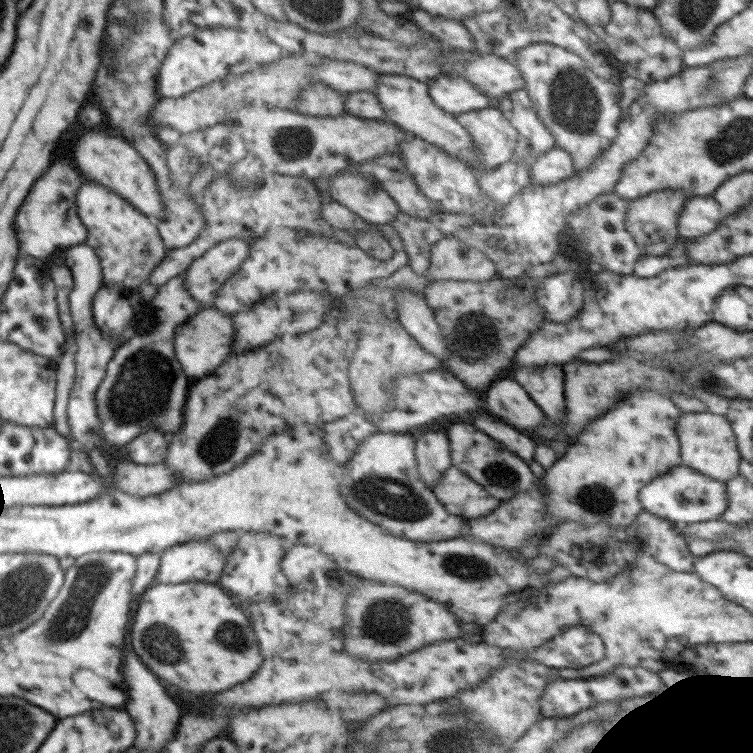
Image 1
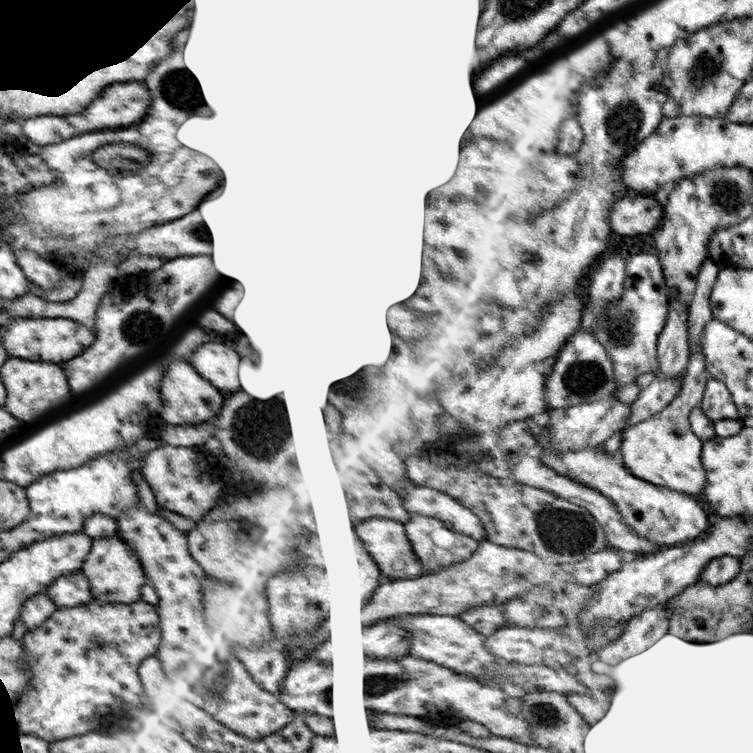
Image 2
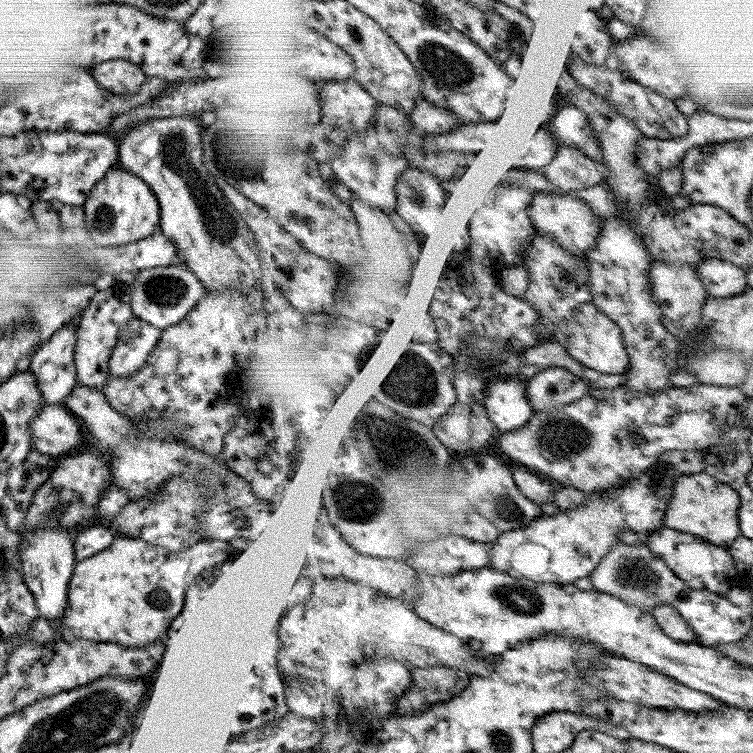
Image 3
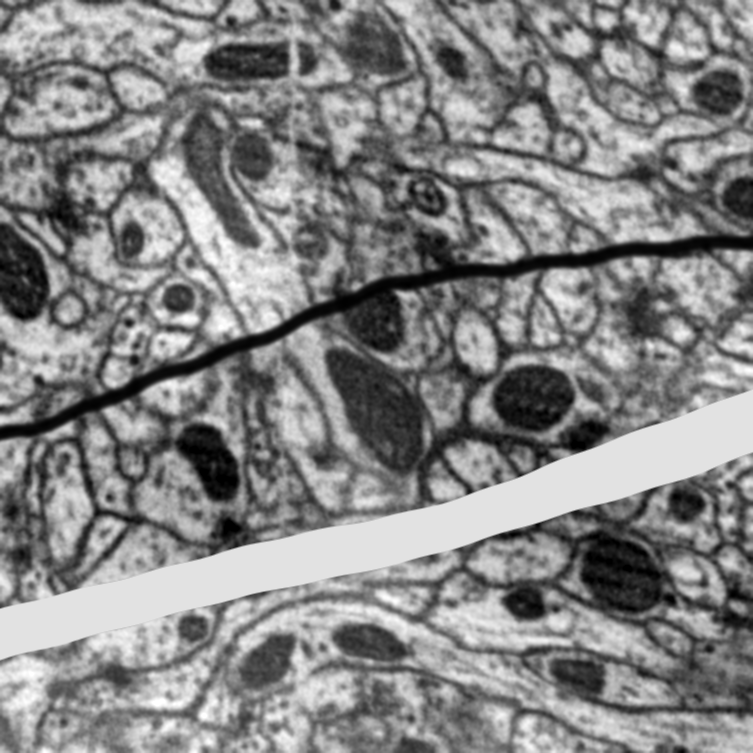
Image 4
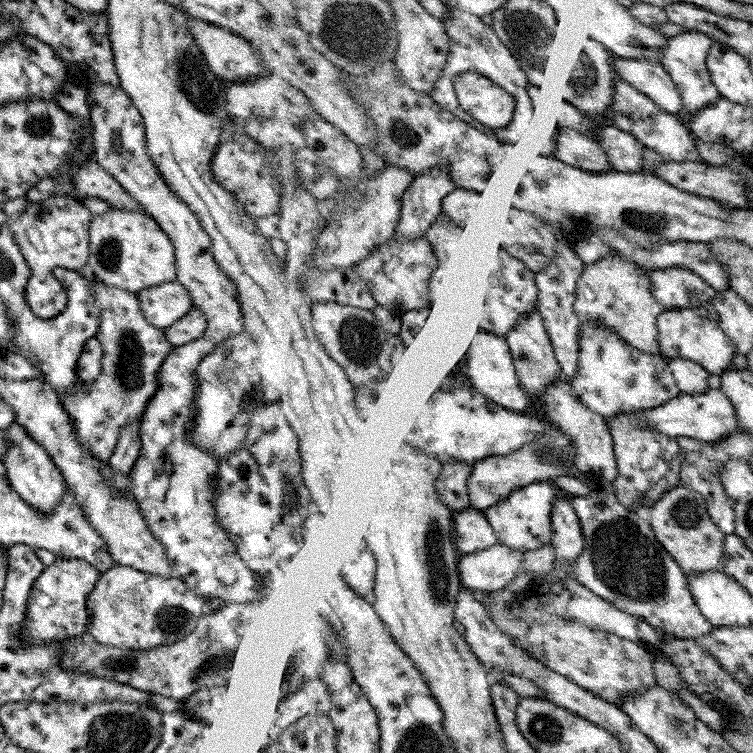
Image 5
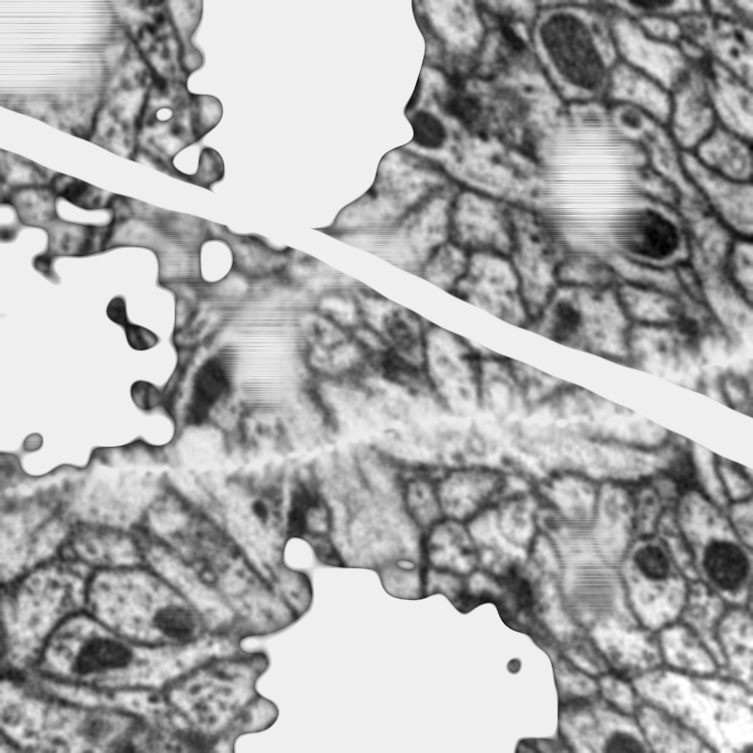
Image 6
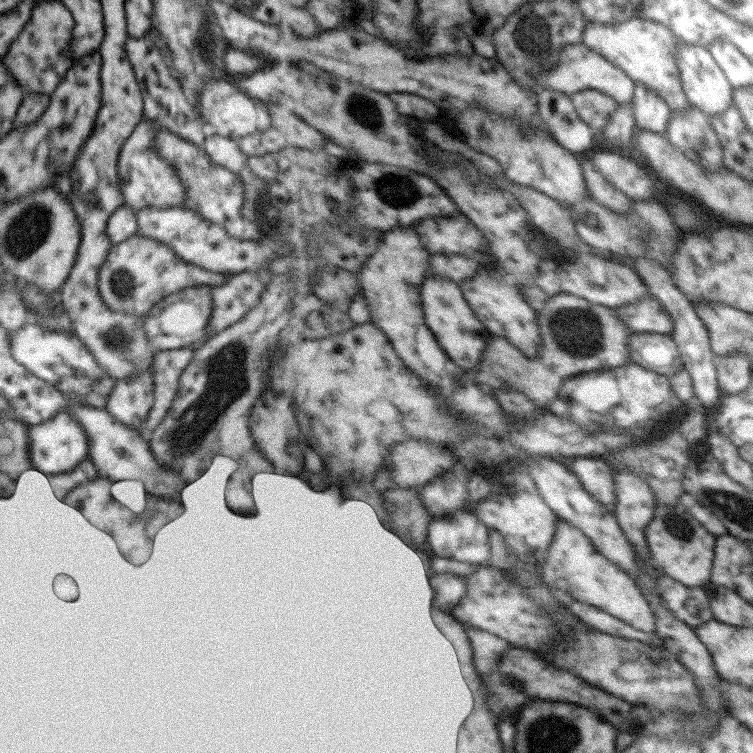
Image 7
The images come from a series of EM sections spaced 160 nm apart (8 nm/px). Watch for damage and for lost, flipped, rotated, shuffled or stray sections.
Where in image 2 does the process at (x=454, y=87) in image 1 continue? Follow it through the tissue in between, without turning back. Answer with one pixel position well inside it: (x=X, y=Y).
(x=384, y=641)

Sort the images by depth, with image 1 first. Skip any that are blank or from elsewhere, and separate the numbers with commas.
1, 2, 3, 4, 5, 6, 7

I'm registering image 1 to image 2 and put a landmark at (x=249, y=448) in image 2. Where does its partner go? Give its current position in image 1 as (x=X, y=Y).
(x=491, y=324)

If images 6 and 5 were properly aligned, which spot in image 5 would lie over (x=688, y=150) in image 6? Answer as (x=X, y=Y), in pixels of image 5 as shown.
(x=694, y=137)

